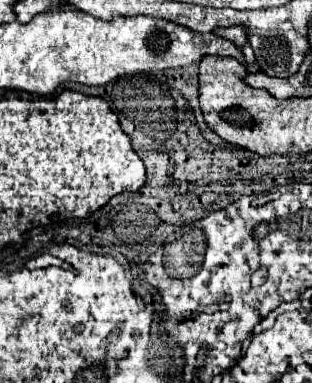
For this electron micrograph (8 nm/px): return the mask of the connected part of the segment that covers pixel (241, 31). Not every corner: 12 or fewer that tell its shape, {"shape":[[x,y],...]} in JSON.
{"shape":[[247,26],[213,30],[217,36],[231,40],[245,54],[247,64],[255,56],[247,42]]}

